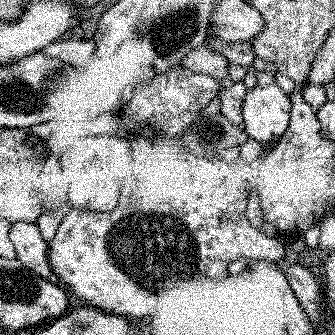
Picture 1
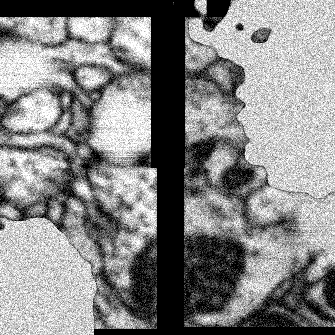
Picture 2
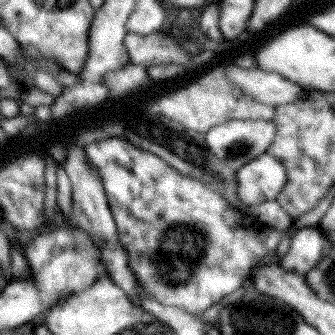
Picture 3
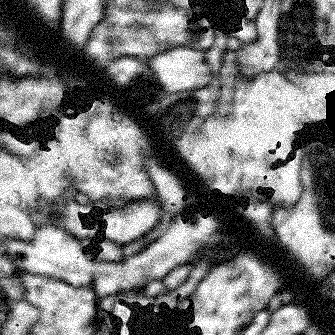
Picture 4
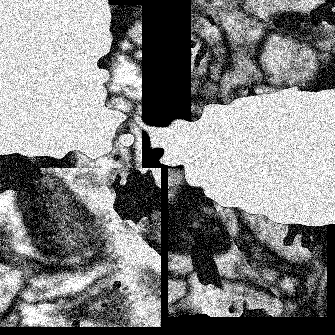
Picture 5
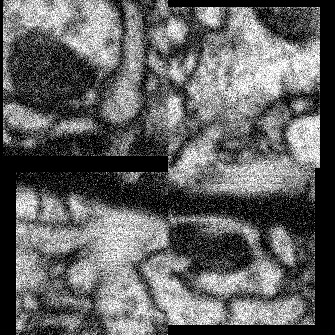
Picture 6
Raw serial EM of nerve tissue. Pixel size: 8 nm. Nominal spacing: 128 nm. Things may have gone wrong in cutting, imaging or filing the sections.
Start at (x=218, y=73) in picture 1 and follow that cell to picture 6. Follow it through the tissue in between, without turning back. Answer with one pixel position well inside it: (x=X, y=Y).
(x=272, y=124)

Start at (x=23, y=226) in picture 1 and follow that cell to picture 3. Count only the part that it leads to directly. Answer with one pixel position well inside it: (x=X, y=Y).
(x=307, y=245)

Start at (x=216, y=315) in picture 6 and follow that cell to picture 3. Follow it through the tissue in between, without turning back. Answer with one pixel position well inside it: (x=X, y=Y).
(x=185, y=245)

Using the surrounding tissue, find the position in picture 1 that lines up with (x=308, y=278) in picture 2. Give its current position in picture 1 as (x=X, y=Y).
(x=51, y=277)

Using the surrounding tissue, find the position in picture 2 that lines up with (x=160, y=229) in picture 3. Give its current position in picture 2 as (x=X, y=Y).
(x=148, y=259)

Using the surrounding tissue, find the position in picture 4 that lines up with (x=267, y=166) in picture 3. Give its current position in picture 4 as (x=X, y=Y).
(x=164, y=70)

